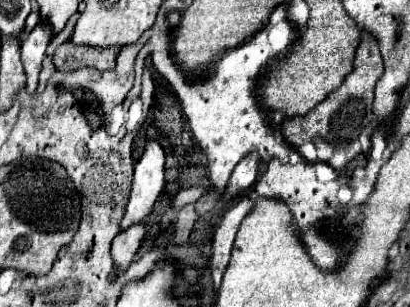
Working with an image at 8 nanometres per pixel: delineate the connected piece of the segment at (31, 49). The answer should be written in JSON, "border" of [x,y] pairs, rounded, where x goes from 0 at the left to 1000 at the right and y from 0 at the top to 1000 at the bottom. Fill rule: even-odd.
{"border":[[[98,62],[98,75],[83,88],[83,101],[73,114],[63,114],[54,134],[54,212],[63,231],[63,290],[73,303],[88,296],[93,238],[98,238],[107,166],[112,166],[122,121],[127,121],[122,75]]]}

